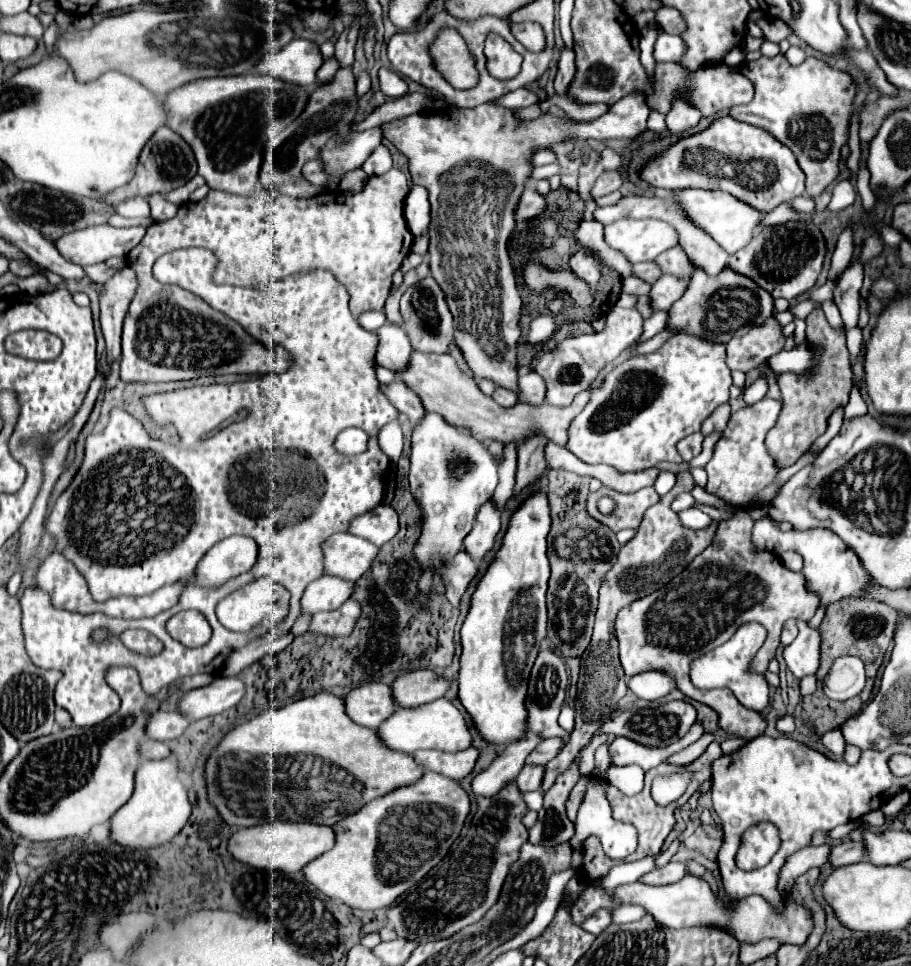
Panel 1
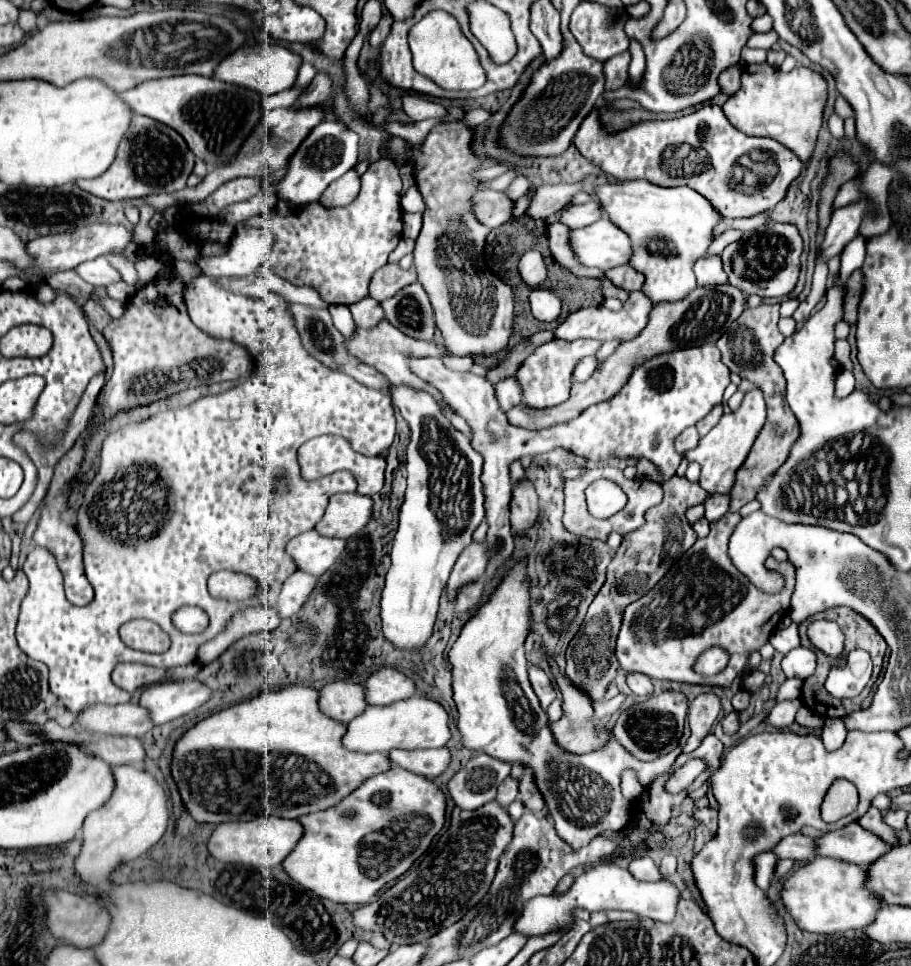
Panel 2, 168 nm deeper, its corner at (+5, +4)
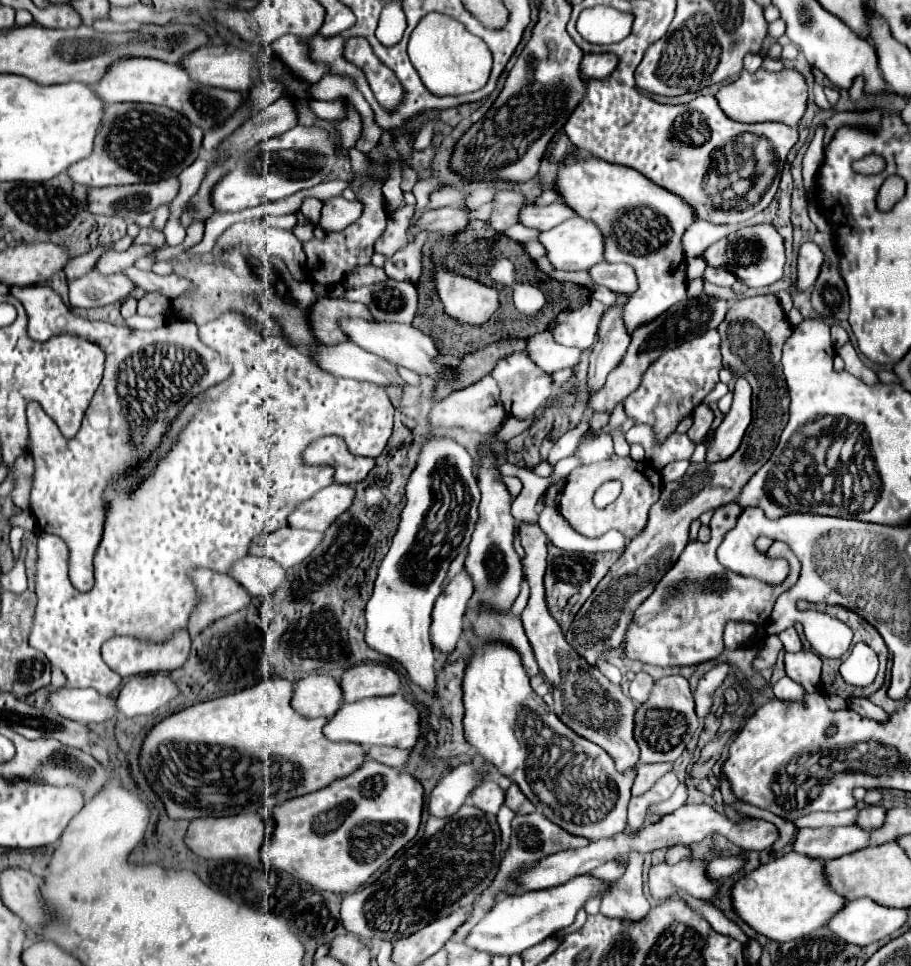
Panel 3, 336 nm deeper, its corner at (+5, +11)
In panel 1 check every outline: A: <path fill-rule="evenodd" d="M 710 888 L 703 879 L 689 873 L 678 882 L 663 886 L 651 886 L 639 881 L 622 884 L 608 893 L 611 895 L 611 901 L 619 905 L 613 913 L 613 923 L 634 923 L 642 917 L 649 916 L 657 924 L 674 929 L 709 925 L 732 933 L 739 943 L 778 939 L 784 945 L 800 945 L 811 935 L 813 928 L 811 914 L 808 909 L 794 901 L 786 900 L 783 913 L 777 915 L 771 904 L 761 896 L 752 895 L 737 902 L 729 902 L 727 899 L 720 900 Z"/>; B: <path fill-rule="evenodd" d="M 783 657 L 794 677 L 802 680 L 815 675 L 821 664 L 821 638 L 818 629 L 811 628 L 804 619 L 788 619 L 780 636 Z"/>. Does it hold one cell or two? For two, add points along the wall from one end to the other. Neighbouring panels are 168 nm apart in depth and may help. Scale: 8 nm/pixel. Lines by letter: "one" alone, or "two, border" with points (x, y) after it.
A: two, border (619, 907), (628, 904), (639, 905), (648, 915)
B: two, border (796, 620), (798, 632), (792, 641), (784, 647)

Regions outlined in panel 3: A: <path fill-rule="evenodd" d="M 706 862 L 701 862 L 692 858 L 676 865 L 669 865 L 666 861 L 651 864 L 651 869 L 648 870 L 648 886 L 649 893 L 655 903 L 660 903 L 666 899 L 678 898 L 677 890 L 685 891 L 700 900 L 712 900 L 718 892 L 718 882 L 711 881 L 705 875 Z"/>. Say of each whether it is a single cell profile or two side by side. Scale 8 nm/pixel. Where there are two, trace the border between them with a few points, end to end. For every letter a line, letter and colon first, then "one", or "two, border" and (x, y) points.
A: one

